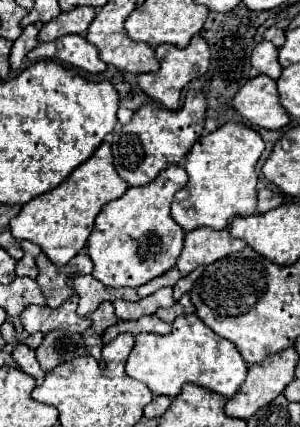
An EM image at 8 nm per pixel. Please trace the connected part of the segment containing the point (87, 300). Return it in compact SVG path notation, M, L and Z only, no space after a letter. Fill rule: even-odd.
M92 275L86 277L76 277L72 281L72 287L76 289L76 293L80 295L80 303L78 303L78 313L84 317L92 311L96 311L96 307L102 301L114 301L114 299L126 299L126 301L138 301L138 295L134 289L112 289L106 287L104 283L96 281Z

